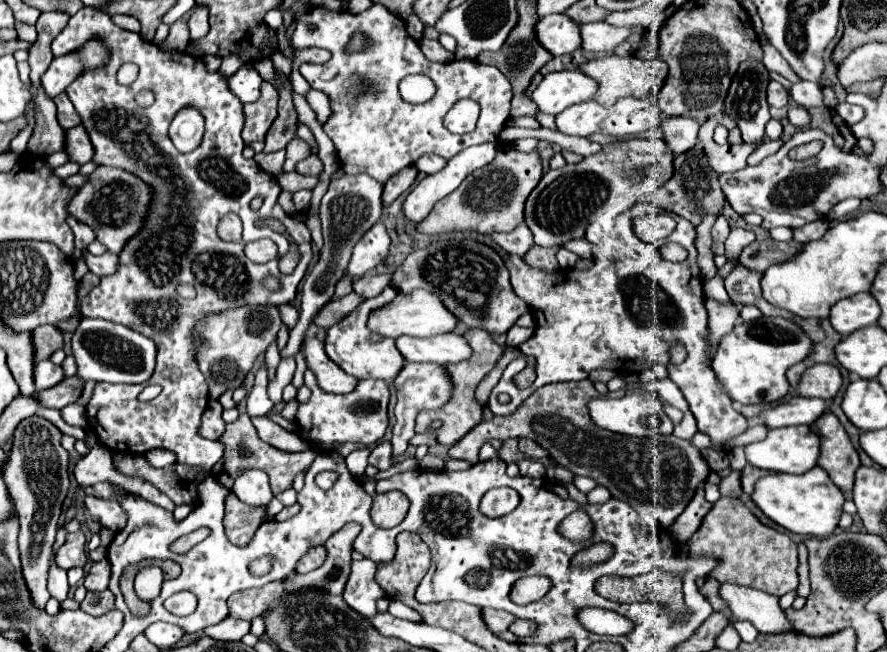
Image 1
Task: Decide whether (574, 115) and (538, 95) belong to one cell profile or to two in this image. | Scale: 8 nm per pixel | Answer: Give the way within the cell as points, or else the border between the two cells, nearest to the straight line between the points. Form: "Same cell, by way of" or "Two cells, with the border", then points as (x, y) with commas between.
Two cells, with the border (554, 117), (557, 114), (564, 112), (565, 108), (568, 108), (569, 106), (593, 99)

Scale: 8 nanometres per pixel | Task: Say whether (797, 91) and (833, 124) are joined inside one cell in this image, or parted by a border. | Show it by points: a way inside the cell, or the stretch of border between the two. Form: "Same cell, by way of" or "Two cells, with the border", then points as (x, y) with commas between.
Two cells, with the border (807, 109), (810, 107), (819, 107), (822, 104), (822, 92), (820, 89), (820, 85)

